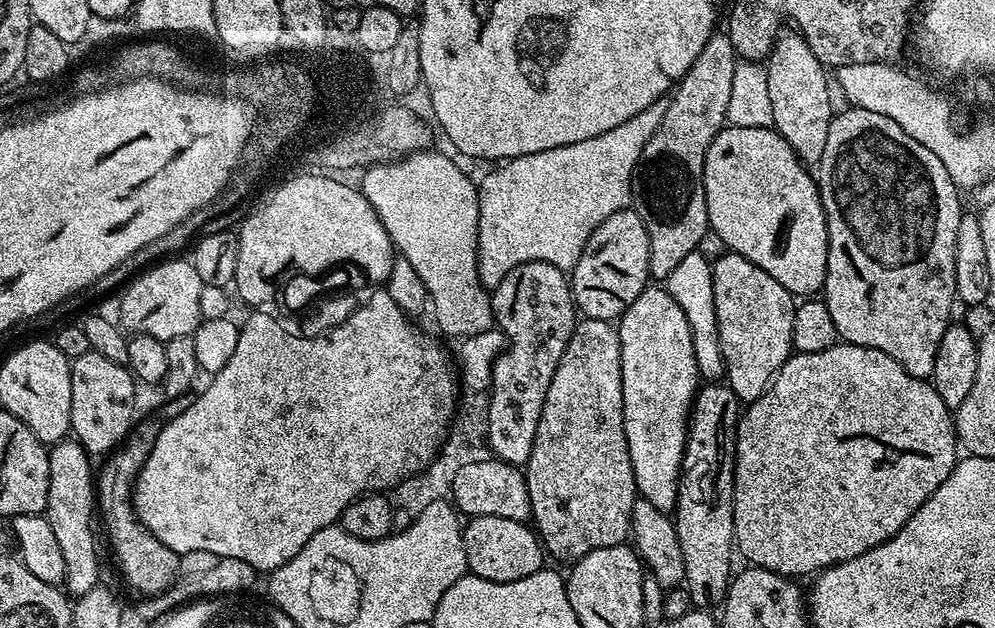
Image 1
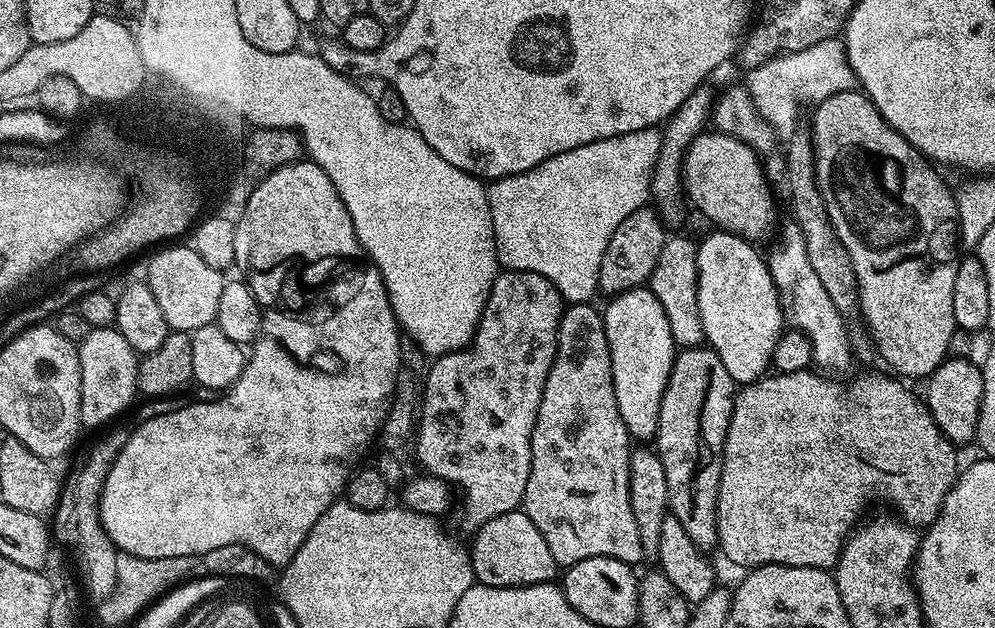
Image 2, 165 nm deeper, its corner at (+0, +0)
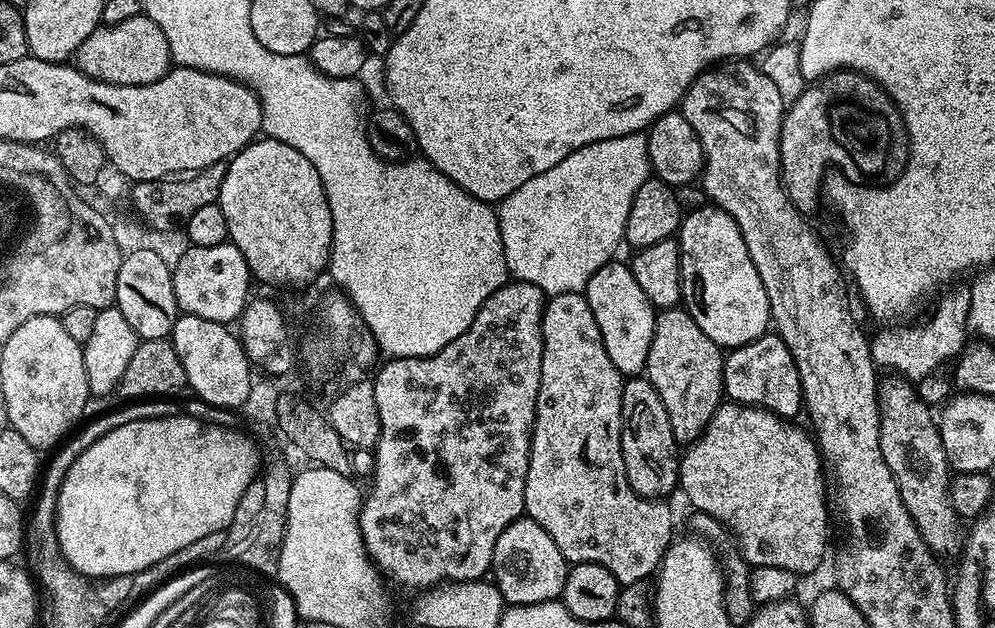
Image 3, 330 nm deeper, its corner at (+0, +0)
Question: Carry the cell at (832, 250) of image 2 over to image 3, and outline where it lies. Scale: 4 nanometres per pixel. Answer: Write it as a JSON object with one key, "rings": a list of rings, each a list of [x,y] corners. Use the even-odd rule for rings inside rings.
{"rings":[[[888,374],[879,381],[876,389],[876,401],[880,404],[880,445],[882,458],[886,458],[886,466],[890,466],[890,474],[898,482],[898,490],[902,494],[902,502],[908,513],[914,518],[924,541],[937,557],[952,556],[960,548],[961,517],[957,516],[948,497],[950,469],[946,450],[942,446],[940,425],[930,405],[920,397],[917,385],[899,374]]]}

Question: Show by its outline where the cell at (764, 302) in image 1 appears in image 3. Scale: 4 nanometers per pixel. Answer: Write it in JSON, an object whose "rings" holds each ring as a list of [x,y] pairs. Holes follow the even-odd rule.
{"rings":[[[709,206],[688,212],[680,221],[678,229],[680,245],[680,295],[686,305],[686,311],[692,315],[694,322],[702,326],[702,334],[720,345],[721,349],[740,348],[765,335],[769,331],[772,311],[766,298],[766,286],[762,286],[762,278],[758,278],[758,270],[750,258],[750,250],[746,250],[746,242],[742,238],[742,230],[721,208]]]}

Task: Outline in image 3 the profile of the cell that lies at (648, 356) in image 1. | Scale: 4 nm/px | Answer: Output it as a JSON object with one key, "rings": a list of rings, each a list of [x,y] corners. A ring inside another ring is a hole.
{"rings":[[[619,262],[602,266],[602,270],[590,278],[583,294],[590,302],[590,310],[594,310],[598,330],[602,330],[602,342],[606,346],[606,354],[610,354],[610,362],[614,362],[621,377],[639,377],[648,367],[658,312],[652,307],[650,298],[646,298],[646,290],[638,286],[638,278],[634,278],[631,267]]]}

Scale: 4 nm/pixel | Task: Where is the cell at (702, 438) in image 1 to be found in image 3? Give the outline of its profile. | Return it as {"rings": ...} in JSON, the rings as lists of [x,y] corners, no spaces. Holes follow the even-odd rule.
{"rings":[[[683,307],[667,308],[656,318],[654,342],[650,344],[646,379],[658,390],[670,420],[677,445],[691,446],[708,429],[708,424],[725,399],[725,353],[720,345],[702,334],[702,326]]]}

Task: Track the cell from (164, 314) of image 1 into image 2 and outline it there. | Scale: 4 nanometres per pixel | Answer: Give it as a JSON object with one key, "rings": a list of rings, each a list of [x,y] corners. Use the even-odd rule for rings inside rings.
{"rings":[[[164,246],[155,253],[157,256],[148,264],[146,283],[154,294],[154,299],[162,310],[162,318],[166,318],[169,329],[191,334],[215,321],[226,276],[221,269],[198,258],[191,246],[176,247],[180,246]]]}

